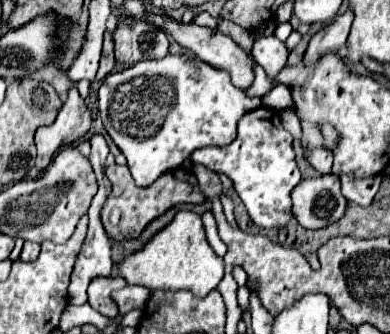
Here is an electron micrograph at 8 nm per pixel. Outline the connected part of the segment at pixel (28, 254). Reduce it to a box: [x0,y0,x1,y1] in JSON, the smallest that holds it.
[21,241,39,261]

